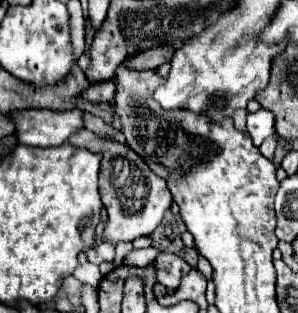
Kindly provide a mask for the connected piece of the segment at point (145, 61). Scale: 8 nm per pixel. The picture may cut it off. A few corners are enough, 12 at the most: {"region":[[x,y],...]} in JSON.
{"region":[[153,47],[127,61],[131,69],[157,69],[173,57],[171,47]]}

